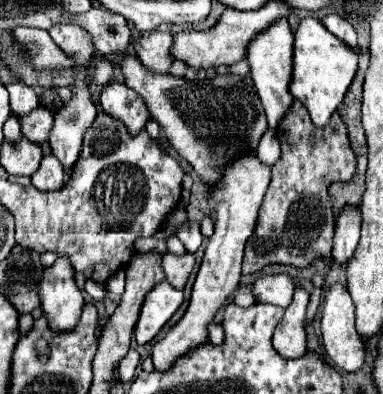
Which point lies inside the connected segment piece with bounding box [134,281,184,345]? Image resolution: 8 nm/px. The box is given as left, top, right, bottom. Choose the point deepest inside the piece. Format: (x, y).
(162, 302)

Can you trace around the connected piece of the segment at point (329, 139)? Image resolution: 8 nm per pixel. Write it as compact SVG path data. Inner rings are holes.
M294 101L280 121L280 127L282 155L278 163L272 165L272 181L260 205L256 229L246 243L242 263L244 275L276 263L302 269L314 261L330 257L336 219L328 201L328 189L330 183L352 177L356 169L356 155L352 153L346 125L338 113L332 115L326 127L316 127L300 101ZM318 205L323 207L324 217L318 217Z

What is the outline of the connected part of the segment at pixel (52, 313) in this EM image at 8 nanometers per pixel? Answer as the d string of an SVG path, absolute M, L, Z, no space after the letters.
M62 257L48 269L44 269L40 281L40 309L48 319L48 327L58 331L72 331L84 307L82 291L74 283L74 269Z

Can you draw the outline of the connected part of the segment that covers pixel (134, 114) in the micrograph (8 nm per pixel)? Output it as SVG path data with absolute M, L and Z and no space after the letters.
M112 81L102 89L100 107L104 113L122 121L132 137L136 137L152 119L144 99L134 89L118 81Z

